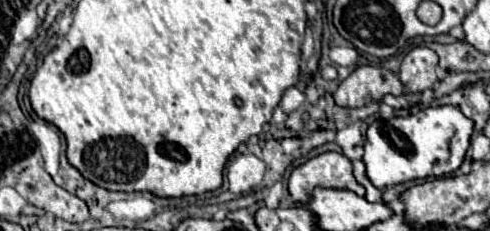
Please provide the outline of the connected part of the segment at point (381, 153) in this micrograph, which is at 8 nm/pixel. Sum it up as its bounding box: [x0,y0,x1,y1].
[364,106,474,188]

